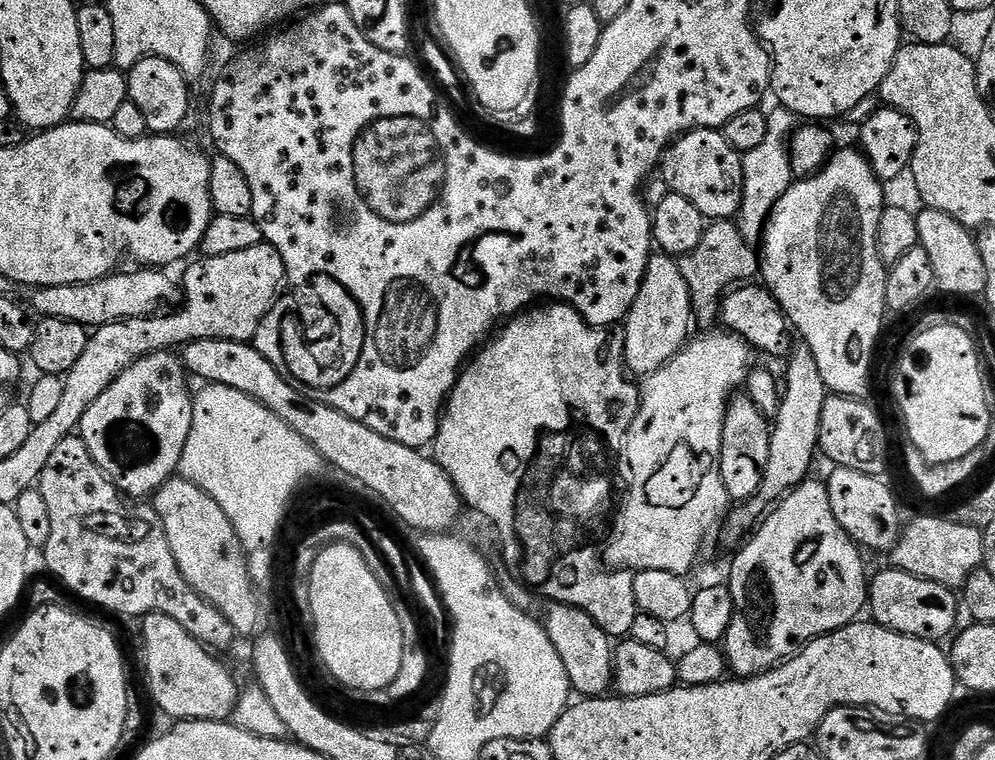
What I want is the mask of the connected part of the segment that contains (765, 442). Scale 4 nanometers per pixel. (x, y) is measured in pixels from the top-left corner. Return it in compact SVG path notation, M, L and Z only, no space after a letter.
M746 394L733 395L728 401L726 418L722 422L722 446L720 447L720 477L722 486L726 486L729 501L747 502L757 496L770 462L770 438L773 425L750 402Z

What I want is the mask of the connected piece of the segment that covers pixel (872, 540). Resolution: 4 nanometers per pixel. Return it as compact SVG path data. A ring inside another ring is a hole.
M833 467L832 473L826 476L828 493L830 494L830 510L834 510L834 518L846 530L861 549L873 548L876 552L887 553L900 539L902 523L900 512L896 509L896 500L892 492L879 476L862 474L858 470Z

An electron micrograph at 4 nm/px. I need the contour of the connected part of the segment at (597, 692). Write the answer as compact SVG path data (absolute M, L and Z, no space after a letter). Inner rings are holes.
M552 602L547 607L542 615L542 623L550 642L554 642L554 650L558 650L558 658L562 658L562 666L566 666L571 691L580 698L605 695L613 687L613 641L604 633L602 626L590 618L590 614L569 604Z

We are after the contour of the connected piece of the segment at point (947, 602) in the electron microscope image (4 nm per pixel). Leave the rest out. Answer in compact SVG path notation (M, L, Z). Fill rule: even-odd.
M891 566L885 568L885 572L873 575L870 580L866 608L869 613L872 611L871 619L898 634L906 634L919 640L947 641L957 631L957 593L933 580L923 580Z

